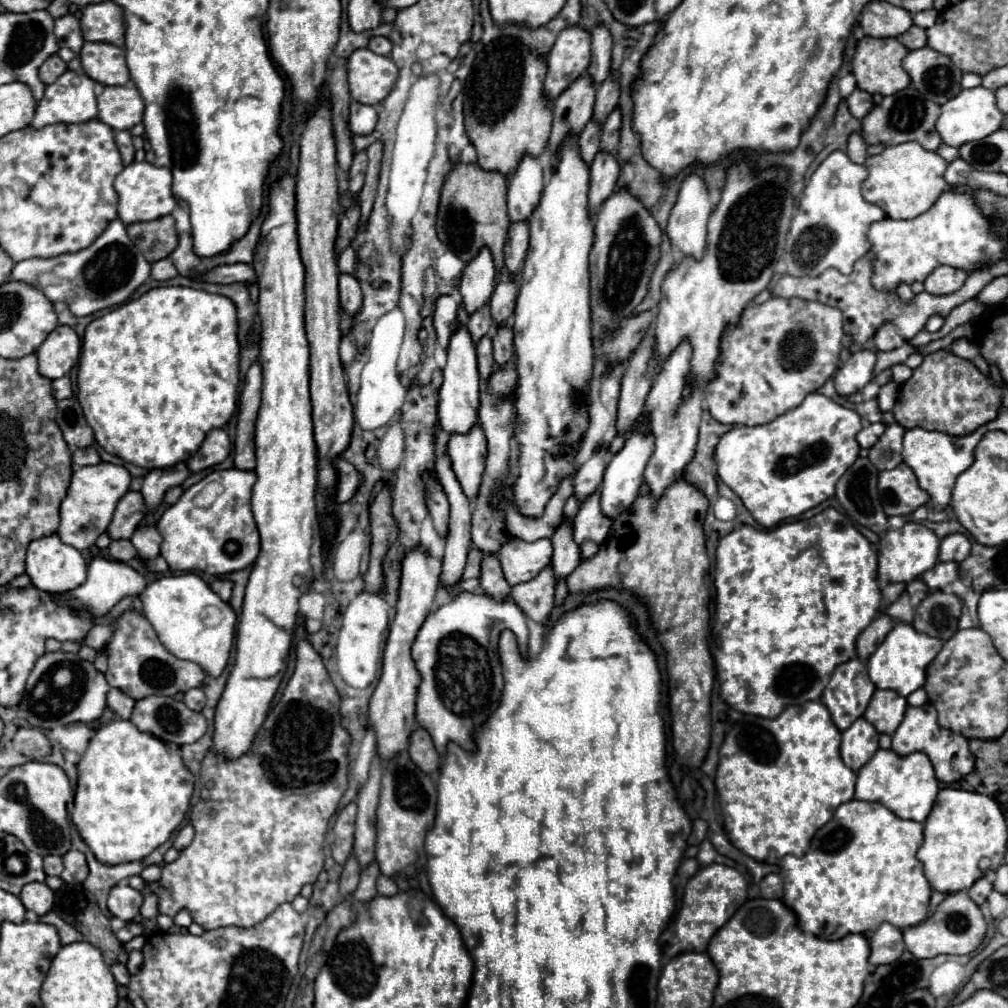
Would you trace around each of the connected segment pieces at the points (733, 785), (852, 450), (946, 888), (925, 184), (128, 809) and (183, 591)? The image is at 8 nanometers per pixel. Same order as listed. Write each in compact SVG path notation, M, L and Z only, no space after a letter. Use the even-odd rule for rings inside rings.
M821 701L791 705L791 709L785 709L777 719L747 715L743 721L735 723L719 749L715 773L715 787L725 811L723 827L729 841L757 861L767 861L771 853L777 857L805 855L815 831L833 817L839 805L851 801L855 795L855 773L843 765L839 741L841 731L835 727Z
M809 393L799 407L787 411L785 415L779 415L767 425L743 425L727 431L715 447L717 473L719 479L741 497L743 505L753 515L753 519L761 527L771 529L779 521L787 517L797 517L807 509L813 509L825 499L833 497L835 483L855 463L859 455L859 443L855 441L859 429L863 429L863 423L853 409L841 407L839 403L821 393Z
M951 787L941 789L923 827L925 839L917 851L917 859L923 863L927 881L939 893L969 891L985 875L979 863L989 863L991 871L1005 863L1007 823L999 805L987 795Z
M917 141L885 147L879 155L867 157L865 167L869 175L863 181L863 199L879 205L891 219L915 219L929 211L949 187L943 177L947 163L937 153L923 149Z
M111 721L103 725L89 741L79 765L79 781L74 795L74 809L71 821L83 841L91 847L95 857L105 865L119 865L139 861L153 849L163 845L171 833L179 827L189 807L193 793L193 775L183 765L179 755L169 753L167 745L151 733L139 731L131 721Z
M197 573L169 575L153 581L139 595L145 617L157 631L163 647L177 659L197 663L209 677L219 677L229 661L235 637L235 613Z

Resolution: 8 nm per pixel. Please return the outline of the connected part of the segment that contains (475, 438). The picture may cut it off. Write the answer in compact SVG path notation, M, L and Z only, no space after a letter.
M477 425L475 429L471 429L467 437L451 437L447 455L451 459L451 469L461 483L463 493L467 495L467 499L475 499L479 493L487 457L487 441L481 427Z

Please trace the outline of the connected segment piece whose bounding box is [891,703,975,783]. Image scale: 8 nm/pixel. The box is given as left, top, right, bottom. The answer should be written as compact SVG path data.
M925 703L921 707L907 707L905 719L893 733L893 747L897 755L909 755L915 751L925 753L935 769L935 777L943 783L955 783L969 775L975 769L975 759L969 751L969 741L965 737L959 737L957 733L951 733L949 729L943 729L937 723L937 713L931 703Z

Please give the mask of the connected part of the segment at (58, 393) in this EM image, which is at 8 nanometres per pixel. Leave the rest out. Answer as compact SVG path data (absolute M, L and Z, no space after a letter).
M67 375L53 381L53 397L55 399L67 399L71 395L73 395L73 389L71 389L71 379Z

